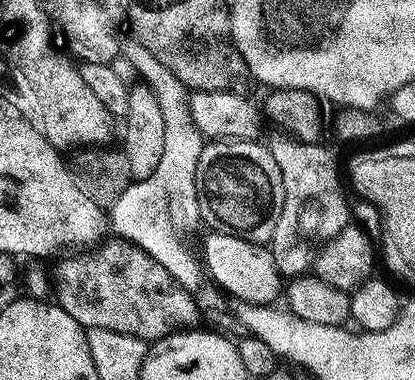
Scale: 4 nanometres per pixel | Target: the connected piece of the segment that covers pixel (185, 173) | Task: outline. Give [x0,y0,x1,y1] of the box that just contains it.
[110,39,202,291]

